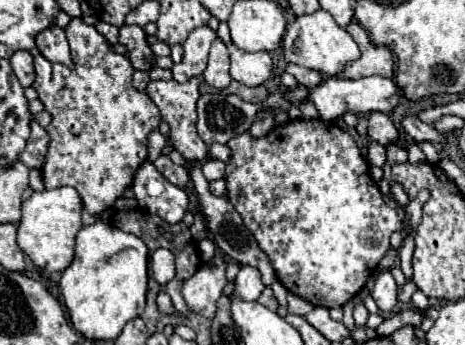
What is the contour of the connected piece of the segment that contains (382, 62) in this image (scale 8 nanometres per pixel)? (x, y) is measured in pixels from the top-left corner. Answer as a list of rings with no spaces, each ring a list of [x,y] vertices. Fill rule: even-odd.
[[[352,20],[348,26],[346,26],[348,34],[356,40],[356,44],[360,46],[360,52],[362,56],[350,64],[346,64],[344,72],[342,72],[342,78],[364,78],[364,76],[386,76],[390,78],[392,76],[392,68],[394,68],[394,58],[392,58],[392,52],[386,48],[386,46],[376,46],[366,30],[356,22]]]

